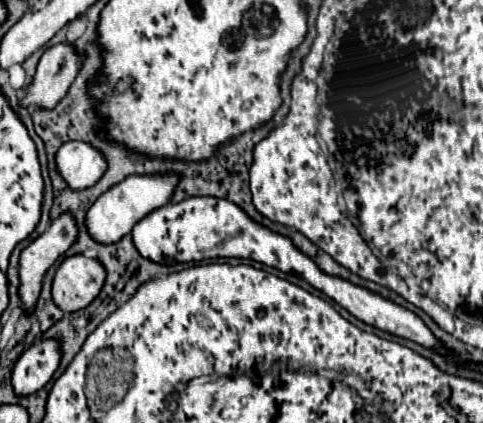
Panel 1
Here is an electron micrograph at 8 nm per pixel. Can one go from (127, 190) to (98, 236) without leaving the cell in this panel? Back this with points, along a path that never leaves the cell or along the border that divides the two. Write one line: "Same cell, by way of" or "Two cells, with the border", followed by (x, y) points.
Same cell, by way of (114, 221)

